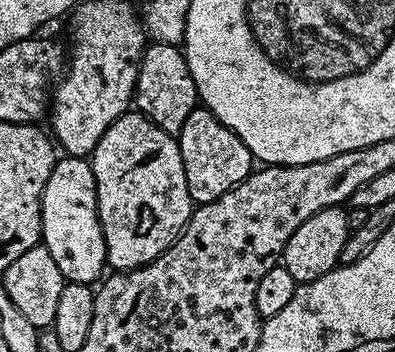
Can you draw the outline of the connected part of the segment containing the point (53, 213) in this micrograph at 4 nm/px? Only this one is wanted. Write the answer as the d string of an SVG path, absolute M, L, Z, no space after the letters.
M60 157L57 158L56 163L52 166L52 172L46 181L44 192L40 198L40 234L43 247L50 249L50 257L54 257L62 277L67 282L92 285L105 274L108 262L106 241L104 240L102 225L98 217L94 173L92 172L91 162L87 158Z

